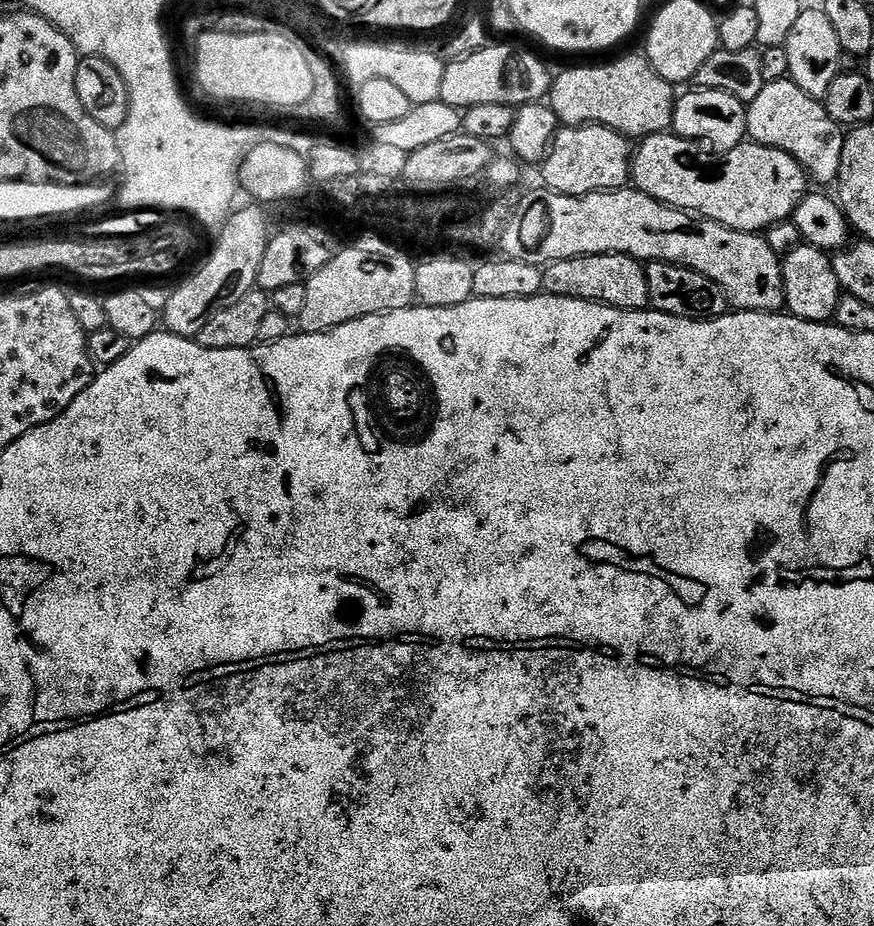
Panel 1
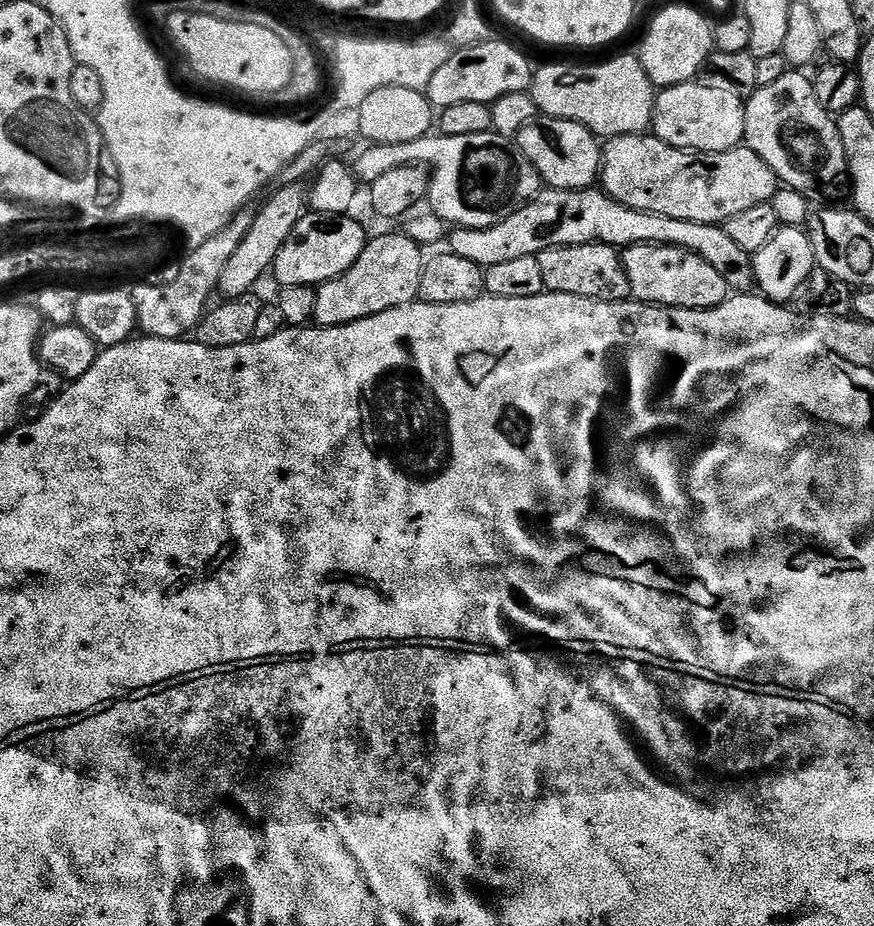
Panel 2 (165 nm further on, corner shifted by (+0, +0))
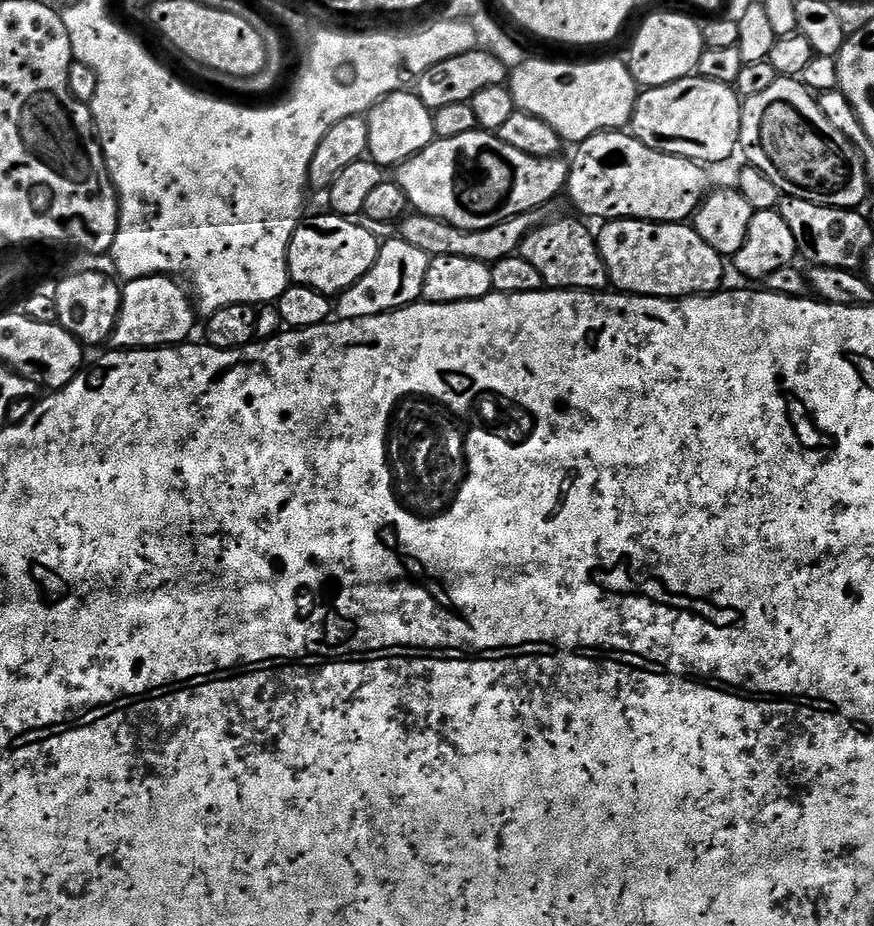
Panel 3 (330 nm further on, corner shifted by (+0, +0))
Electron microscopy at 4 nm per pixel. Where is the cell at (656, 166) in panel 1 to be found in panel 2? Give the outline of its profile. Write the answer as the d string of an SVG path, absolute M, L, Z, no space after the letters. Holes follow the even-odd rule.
M651 134L614 136L603 145L604 167L600 169L599 183L610 198L622 202L622 206L639 212L662 214L666 218L682 218L686 222L727 225L734 214L754 210L754 206L769 203L778 191L774 170L754 154L747 146L731 148L725 152L686 152L675 148Z

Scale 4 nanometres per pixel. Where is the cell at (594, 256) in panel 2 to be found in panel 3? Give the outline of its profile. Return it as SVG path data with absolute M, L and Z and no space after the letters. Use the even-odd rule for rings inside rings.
M552 220L533 228L520 241L518 255L526 258L542 274L544 288L548 290L571 290L574 292L599 292L609 287L606 262L602 262L596 236L587 228L585 221Z

